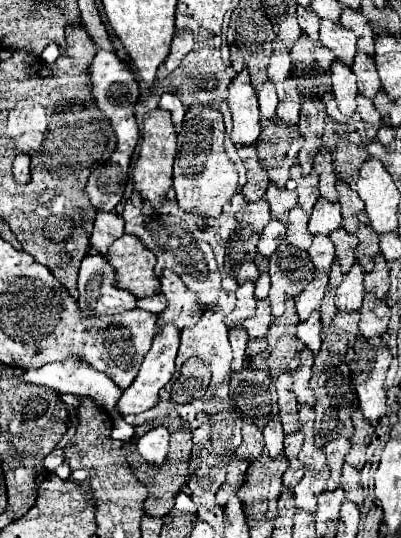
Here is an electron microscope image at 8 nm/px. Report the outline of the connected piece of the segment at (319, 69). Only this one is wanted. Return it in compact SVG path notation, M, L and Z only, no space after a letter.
M307 34L291 46L291 72L289 78L309 76L313 78L313 90L323 90L319 80L329 80L329 66L335 60L335 54L329 48L321 48Z

